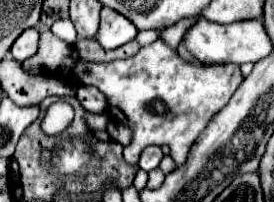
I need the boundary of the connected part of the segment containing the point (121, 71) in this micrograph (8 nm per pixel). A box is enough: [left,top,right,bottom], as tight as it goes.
[23,31,243,165]

